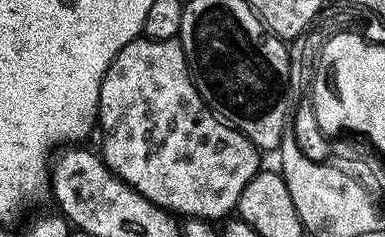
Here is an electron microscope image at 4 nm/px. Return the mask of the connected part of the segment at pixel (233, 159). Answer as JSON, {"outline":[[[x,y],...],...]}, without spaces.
{"outline":[[[139,36],[134,41],[129,42],[117,54],[112,60],[108,72],[102,77],[100,92],[98,93],[98,117],[96,122],[100,128],[102,125],[102,150],[100,149],[100,157],[106,163],[106,167],[112,170],[114,175],[122,182],[127,182],[140,196],[144,196],[161,210],[170,211],[174,216],[207,220],[215,220],[214,218],[222,217],[222,219],[225,219],[231,212],[237,211],[240,192],[244,192],[248,180],[255,178],[260,169],[260,163],[258,163],[260,151],[258,147],[252,144],[252,140],[248,140],[248,136],[244,136],[236,128],[232,128],[227,122],[223,122],[200,96],[200,92],[190,75],[190,69],[182,51],[182,44],[177,40],[152,40],[145,36]]]}

